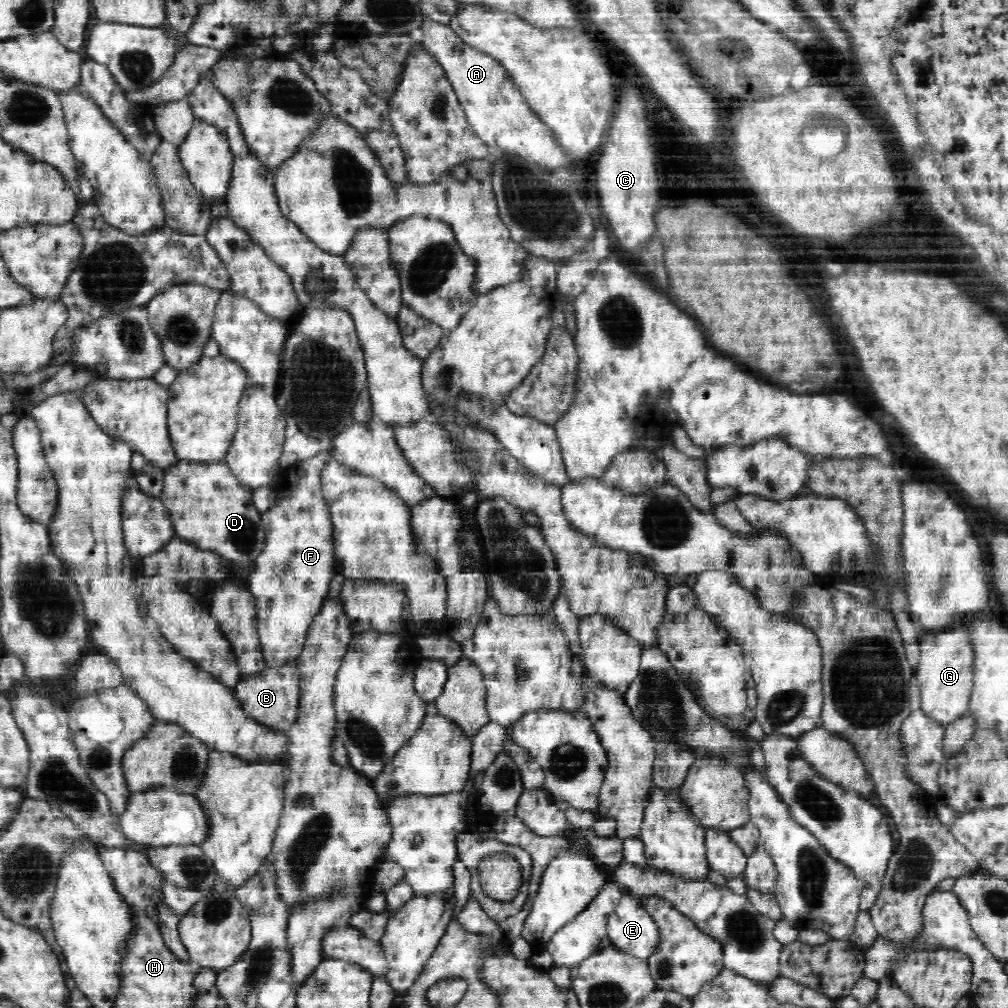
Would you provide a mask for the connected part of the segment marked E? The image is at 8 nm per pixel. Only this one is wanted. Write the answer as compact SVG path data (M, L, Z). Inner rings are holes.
M619 885L623 893L619 898L620 902L616 904L614 911L608 916L606 937L610 939L611 946L615 949L641 959L647 959L660 940L658 926L645 908L641 906L641 899L627 890L626 886Z

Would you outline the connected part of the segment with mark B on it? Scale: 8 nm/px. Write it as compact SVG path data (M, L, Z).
M294 664L267 666L259 673L241 676L231 689L242 712L248 718L272 731L287 729L298 711L298 675Z

